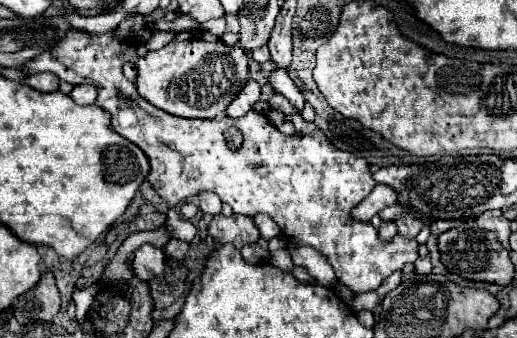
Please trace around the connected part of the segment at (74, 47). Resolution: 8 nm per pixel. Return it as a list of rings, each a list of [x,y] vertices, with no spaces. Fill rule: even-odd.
[[[71,28],[57,46],[37,54],[19,66],[19,70],[27,76],[53,72],[69,84],[87,82],[97,86],[97,104],[111,112],[115,132],[137,144],[149,156],[151,172],[147,180],[170,206],[165,226],[171,237],[188,243],[194,239],[196,227],[181,219],[175,206],[189,196],[209,190],[227,202],[235,214],[269,214],[289,240],[321,252],[333,266],[337,278],[355,294],[379,288],[387,276],[419,258],[417,240],[395,236],[383,242],[379,230],[369,220],[361,222],[351,216],[351,210],[363,200],[363,194],[369,194],[377,184],[365,158],[335,148],[323,132],[285,136],[255,110],[249,110],[247,116],[241,118],[223,116],[213,120],[169,116],[139,96],[135,84],[125,80],[123,64],[135,62],[137,58],[137,46],[119,40],[115,32],[91,34]],[[231,126],[243,134],[243,144],[237,150],[225,144],[225,130]]]

